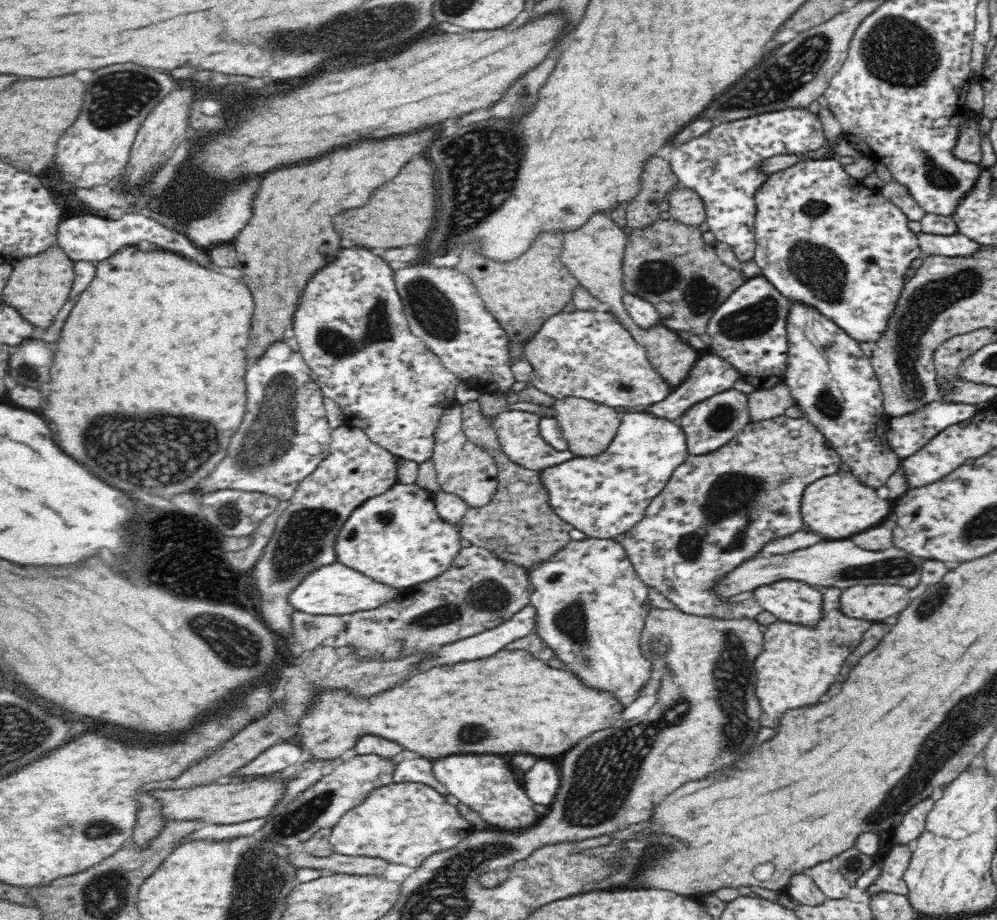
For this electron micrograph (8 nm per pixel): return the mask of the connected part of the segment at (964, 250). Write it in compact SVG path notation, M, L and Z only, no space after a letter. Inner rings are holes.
M920 232L915 235L919 242L920 250L923 255L944 255L950 257L970 256L970 252L980 250L981 244L963 236L962 234L952 234L949 236L930 235Z

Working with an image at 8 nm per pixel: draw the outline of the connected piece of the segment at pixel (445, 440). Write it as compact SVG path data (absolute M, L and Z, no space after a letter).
M454 403L442 413L435 430L431 458L435 464L440 490L464 500L470 509L486 506L497 491L498 466L494 457L474 444L462 430L462 407Z

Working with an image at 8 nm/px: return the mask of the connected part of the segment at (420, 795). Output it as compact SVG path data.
M401 782L375 788L362 806L344 814L331 828L329 841L338 854L382 858L417 868L431 854L456 846L473 828L457 806L448 803L437 790L420 783Z

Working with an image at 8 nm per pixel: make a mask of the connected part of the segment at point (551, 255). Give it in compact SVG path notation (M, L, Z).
M544 232L536 235L528 250L519 258L509 262L499 262L478 252L478 244L466 244L460 252L460 262L455 269L462 271L474 283L478 295L484 301L485 309L501 324L508 336L520 337L522 343L527 338L534 337L541 324L553 314L564 310L564 306L571 302L573 289L579 282L574 275L562 263L562 236L556 232Z

